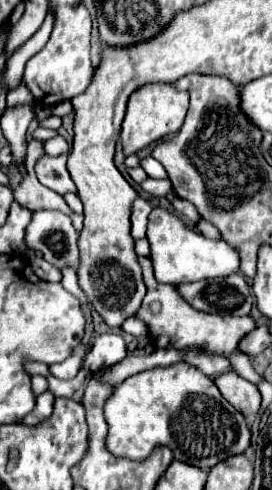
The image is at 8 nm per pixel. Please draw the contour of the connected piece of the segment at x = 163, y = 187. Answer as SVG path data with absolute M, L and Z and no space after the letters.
M145 179L141 183L141 187L143 187L143 191L147 191L153 197L165 197L171 191L169 179L161 179L161 181L159 179Z

